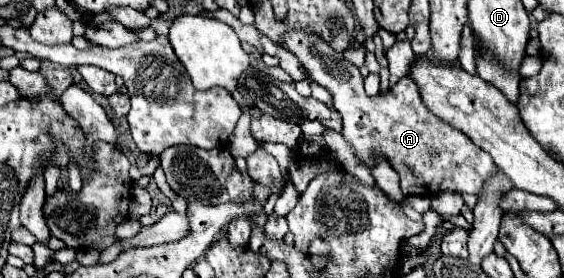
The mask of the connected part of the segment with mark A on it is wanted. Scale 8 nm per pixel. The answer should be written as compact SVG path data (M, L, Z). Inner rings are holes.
M293 31L283 35L281 45L303 63L311 81L323 85L333 95L335 107L343 117L343 139L355 147L357 157L367 167L373 167L375 153L385 155L399 173L405 195L439 195L443 191L481 193L485 179L495 171L493 159L459 129L429 113L423 107L417 85L409 77L403 77L385 95L369 97L363 89L359 69L347 63L321 37L307 31Z

